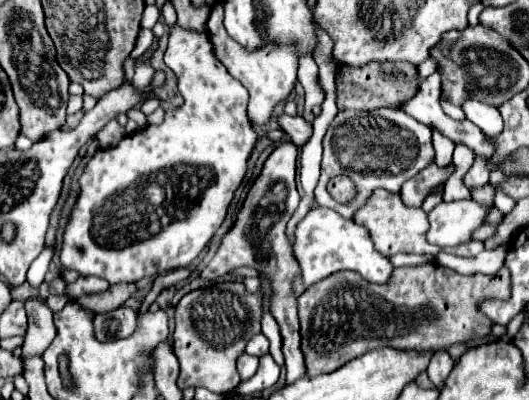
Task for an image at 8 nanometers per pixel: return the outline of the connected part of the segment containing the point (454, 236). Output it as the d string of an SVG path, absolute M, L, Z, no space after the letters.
M474 200L458 202L440 202L430 214L430 228L426 240L440 248L454 248L470 240L474 228L482 224L486 216L486 206L480 206Z

